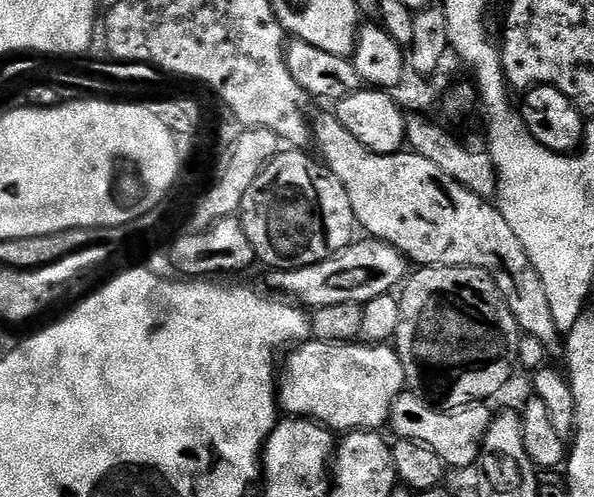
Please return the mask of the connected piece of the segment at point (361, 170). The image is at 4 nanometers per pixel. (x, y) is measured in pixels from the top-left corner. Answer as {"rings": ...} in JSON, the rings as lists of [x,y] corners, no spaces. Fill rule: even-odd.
{"rings":[[[335,114],[315,117],[314,144],[320,147],[319,155],[323,163],[342,182],[346,190],[346,198],[350,198],[350,206],[354,210],[354,218],[361,229],[364,228],[373,240],[380,240],[396,248],[413,265],[425,268],[481,268],[486,270],[498,286],[506,306],[510,306],[510,314],[518,322],[521,333],[538,338],[546,350],[559,349],[562,344],[562,333],[556,329],[550,314],[550,302],[546,299],[546,290],[542,290],[542,278],[538,278],[538,270],[530,266],[530,258],[526,258],[526,250],[522,250],[522,242],[518,242],[514,230],[510,230],[510,222],[502,218],[499,207],[485,197],[474,194],[474,190],[466,190],[450,174],[442,174],[434,162],[422,158],[414,151],[401,150],[394,154],[378,154],[372,152],[346,126],[342,126]]]}

